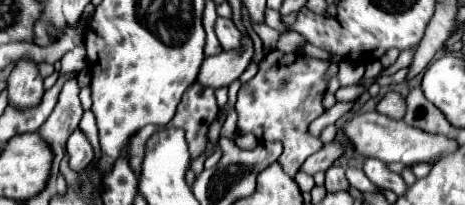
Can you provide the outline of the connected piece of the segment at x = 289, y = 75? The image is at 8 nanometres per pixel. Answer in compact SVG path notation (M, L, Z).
M275 48L259 60L257 74L239 88L235 104L239 116L237 132L253 134L257 140L281 140L285 150L278 162L289 176L295 176L305 158L309 158L323 146L319 138L307 134L307 126L325 112L323 94L327 90L327 70L327 60L293 52L285 54Z

